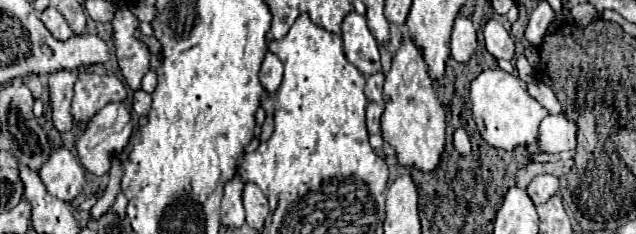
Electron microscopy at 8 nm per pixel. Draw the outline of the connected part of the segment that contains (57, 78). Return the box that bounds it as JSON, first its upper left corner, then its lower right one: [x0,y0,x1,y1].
[46,70,76,132]

